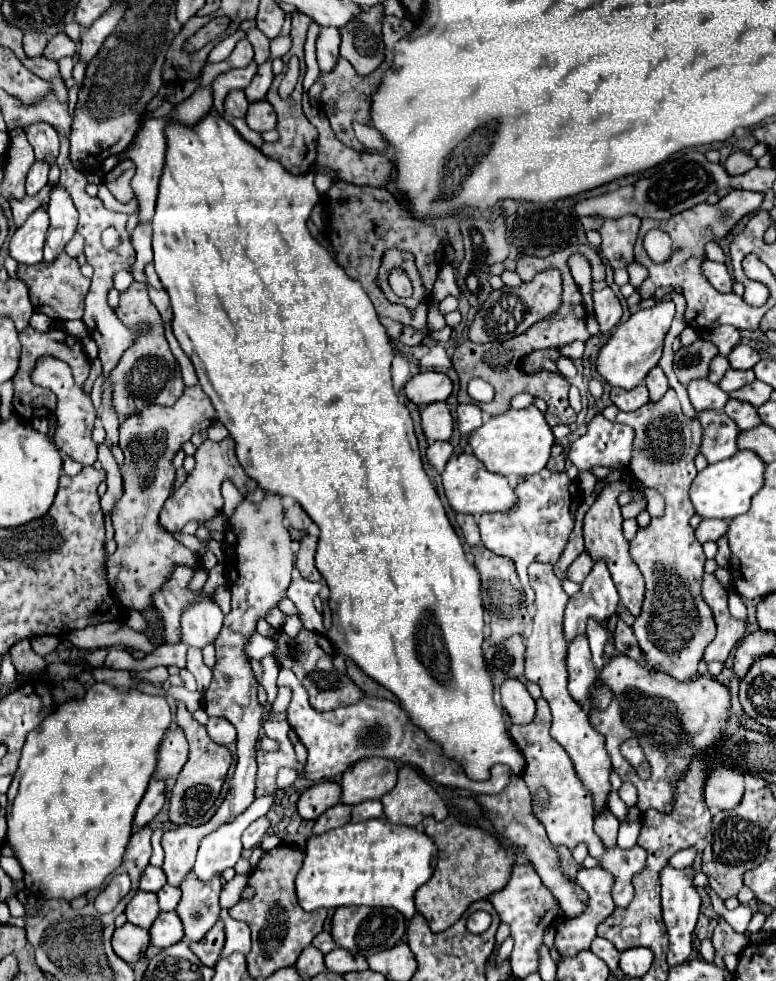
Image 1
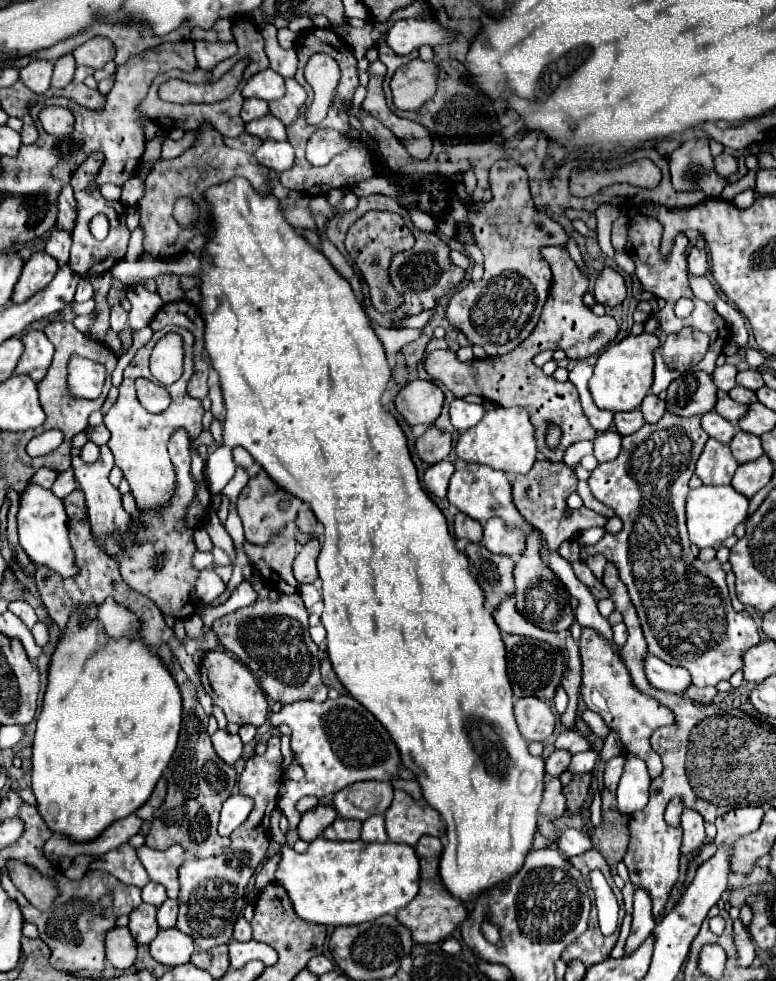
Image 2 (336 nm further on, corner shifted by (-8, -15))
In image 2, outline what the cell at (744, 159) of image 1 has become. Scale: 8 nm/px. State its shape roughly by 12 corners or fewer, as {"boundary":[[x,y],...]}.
{"boundary":[[732,155],[714,157],[714,169],[722,177],[736,173],[738,165]]}

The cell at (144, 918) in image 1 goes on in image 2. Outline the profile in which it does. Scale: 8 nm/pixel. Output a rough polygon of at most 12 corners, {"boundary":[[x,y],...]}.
{"boundary":[[142,903],[130,915],[130,931],[138,945],[158,935],[156,907]]}

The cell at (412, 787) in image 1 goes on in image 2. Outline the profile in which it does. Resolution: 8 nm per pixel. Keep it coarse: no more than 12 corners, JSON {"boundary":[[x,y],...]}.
{"boundary":[[394,791],[384,813],[392,843],[446,835],[440,813]]}

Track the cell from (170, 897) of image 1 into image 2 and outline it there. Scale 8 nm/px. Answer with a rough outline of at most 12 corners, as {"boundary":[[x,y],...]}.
{"boundary":[[166,899],[158,907],[160,929],[176,925],[178,901]]}

